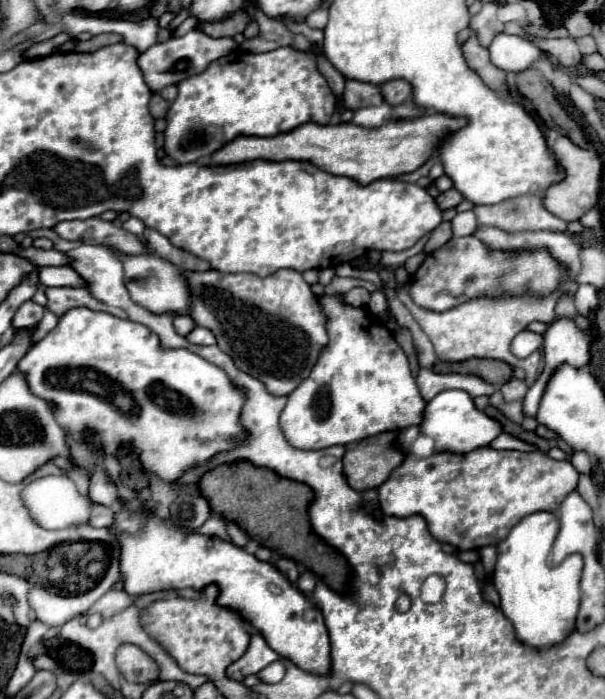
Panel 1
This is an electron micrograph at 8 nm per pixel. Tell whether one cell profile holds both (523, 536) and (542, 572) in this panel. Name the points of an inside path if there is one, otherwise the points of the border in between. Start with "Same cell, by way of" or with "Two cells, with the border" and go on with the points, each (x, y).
Same cell, by way of (536, 554)

